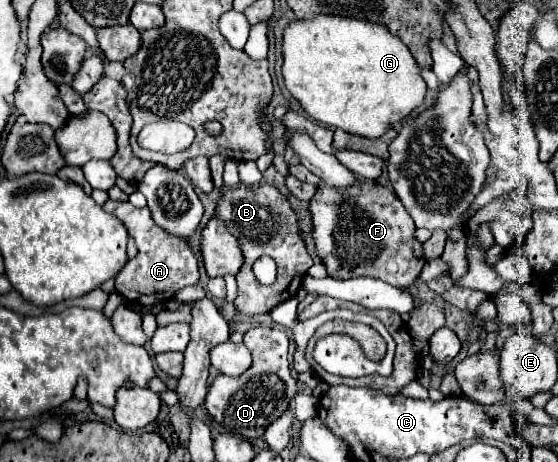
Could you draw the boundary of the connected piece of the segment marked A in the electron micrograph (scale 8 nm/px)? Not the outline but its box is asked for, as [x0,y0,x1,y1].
[113,202,199,306]

